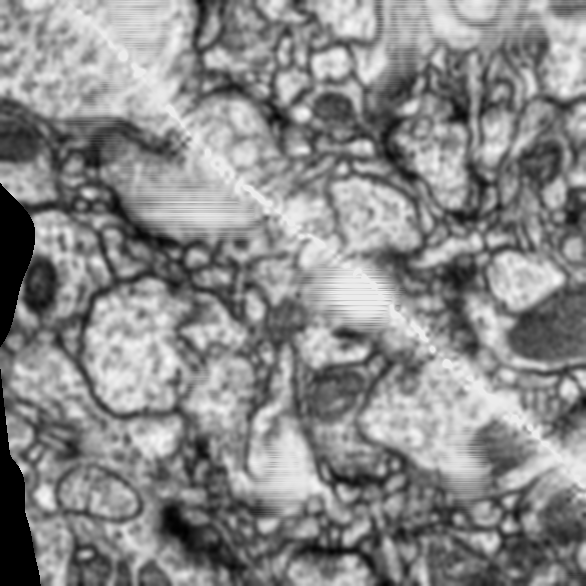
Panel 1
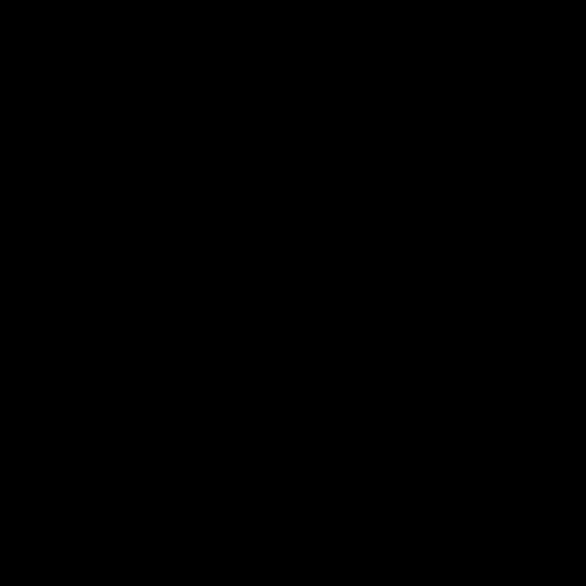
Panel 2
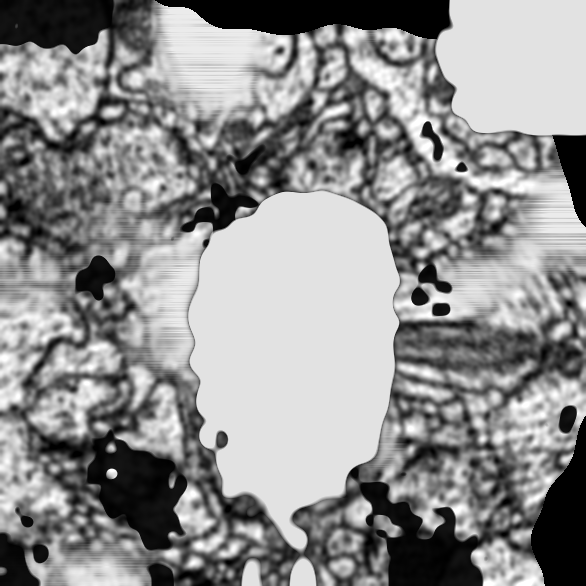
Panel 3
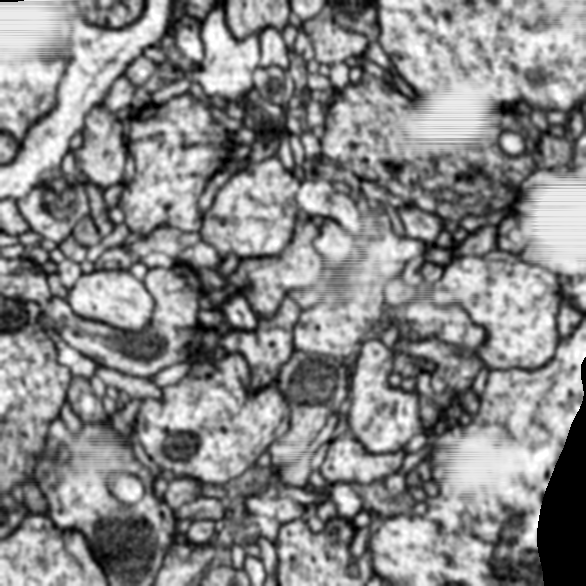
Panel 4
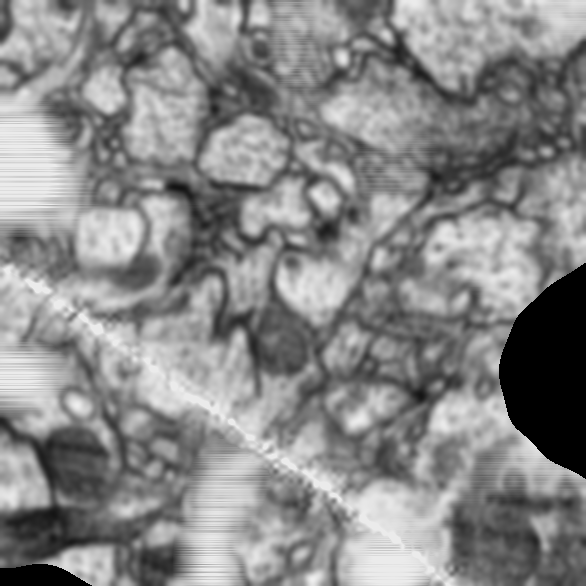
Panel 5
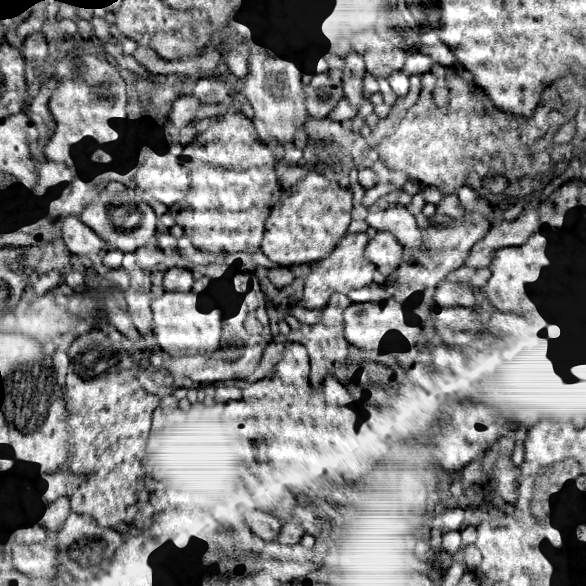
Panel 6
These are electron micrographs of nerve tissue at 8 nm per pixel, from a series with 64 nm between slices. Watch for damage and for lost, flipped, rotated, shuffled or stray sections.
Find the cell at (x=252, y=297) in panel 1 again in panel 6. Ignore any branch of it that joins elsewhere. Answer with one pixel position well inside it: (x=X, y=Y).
(x=450, y=294)

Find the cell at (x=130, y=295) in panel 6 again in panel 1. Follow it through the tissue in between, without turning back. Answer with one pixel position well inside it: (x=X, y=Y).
(x=533, y=227)

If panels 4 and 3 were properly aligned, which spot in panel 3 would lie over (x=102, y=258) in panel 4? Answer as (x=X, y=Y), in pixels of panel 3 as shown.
(x=403, y=262)

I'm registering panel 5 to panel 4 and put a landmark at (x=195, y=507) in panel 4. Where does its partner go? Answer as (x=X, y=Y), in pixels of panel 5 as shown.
(x=143, y=440)

